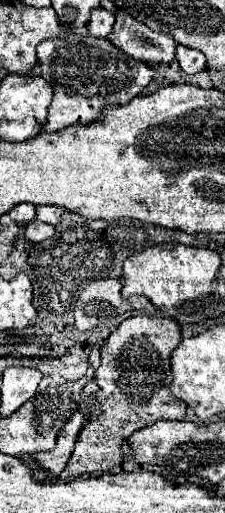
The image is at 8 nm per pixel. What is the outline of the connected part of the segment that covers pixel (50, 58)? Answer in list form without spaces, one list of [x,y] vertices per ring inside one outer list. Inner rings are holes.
[[[60,35],[54,41],[44,41],[38,45],[38,63],[40,63],[40,75],[54,85],[54,99],[48,107],[48,123],[42,127],[42,131],[60,131],[68,125],[88,125],[100,117],[100,109],[108,103],[128,103],[136,95],[142,93],[142,89],[156,77],[156,71],[152,65],[132,59],[124,51],[116,49],[108,39],[94,39],[90,35]]]

